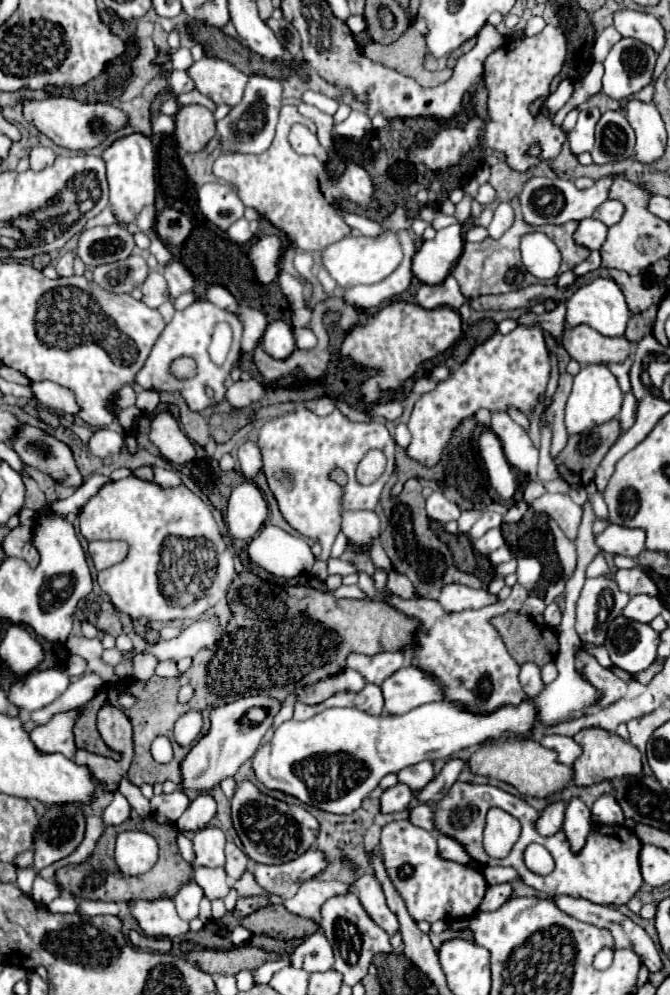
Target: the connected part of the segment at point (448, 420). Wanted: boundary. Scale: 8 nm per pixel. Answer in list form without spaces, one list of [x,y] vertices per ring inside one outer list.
[[[517,326],[507,336],[499,332],[493,334],[471,352],[471,356],[449,376],[449,380],[439,382],[433,392],[427,392],[417,400],[407,424],[413,436],[407,454],[427,466],[437,464],[453,430],[463,418],[473,416],[479,408],[495,412],[505,410],[507,406],[517,406],[523,414],[529,414],[535,408],[537,398],[545,392],[549,378],[551,358],[547,354],[541,328]]]

